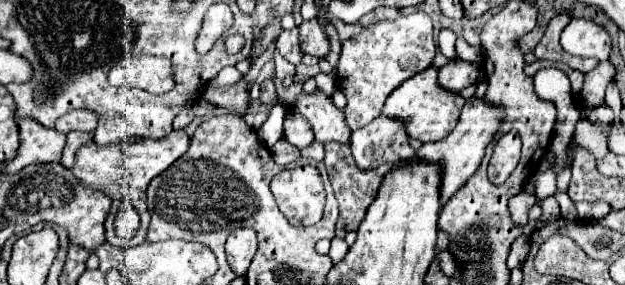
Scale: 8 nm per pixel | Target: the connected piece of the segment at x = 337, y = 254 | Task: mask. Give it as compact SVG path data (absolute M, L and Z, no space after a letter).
M334 237L334 239L331 240L328 252L329 257L332 257L333 263L340 263L340 261L346 257L346 253L348 253L348 245L346 245L346 241L344 241L344 239Z

